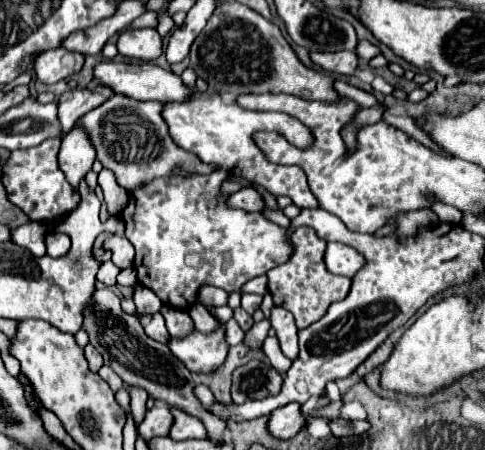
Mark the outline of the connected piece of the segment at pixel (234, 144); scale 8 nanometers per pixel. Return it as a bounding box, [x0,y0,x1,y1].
[163,92,317,208]

